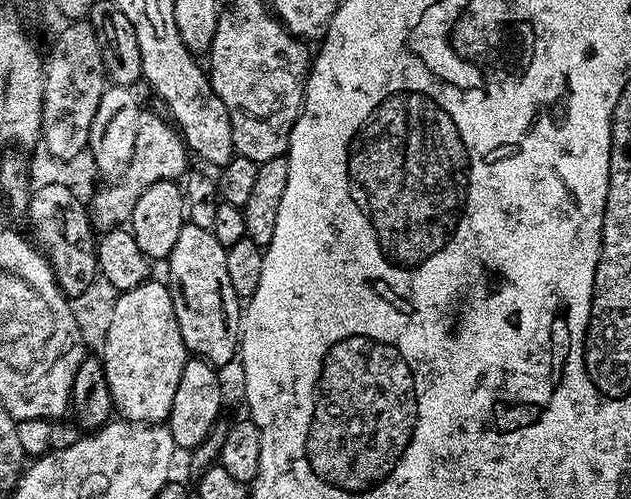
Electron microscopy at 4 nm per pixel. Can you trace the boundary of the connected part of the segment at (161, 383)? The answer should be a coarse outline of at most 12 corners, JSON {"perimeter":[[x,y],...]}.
{"perimeter":[[167,283],[119,293],[102,349],[112,407],[164,424],[190,359]]}

